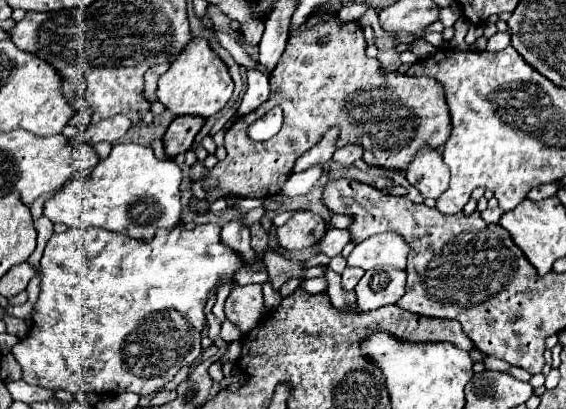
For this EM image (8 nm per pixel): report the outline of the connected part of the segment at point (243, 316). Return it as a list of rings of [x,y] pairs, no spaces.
[[[235,285],[225,301],[225,315],[241,329],[241,333],[255,329],[265,315],[263,285]]]

